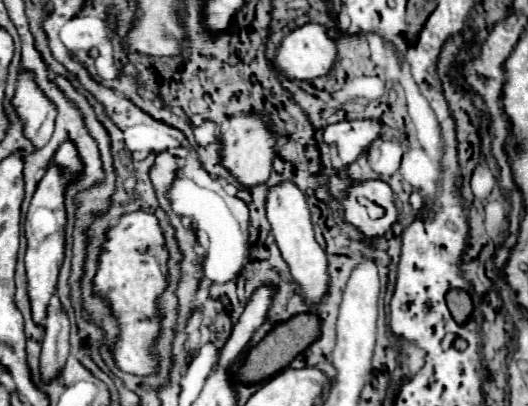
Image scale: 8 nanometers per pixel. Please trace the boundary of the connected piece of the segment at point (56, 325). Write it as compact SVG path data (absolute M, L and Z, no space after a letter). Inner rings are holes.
M48 305L44 321L44 343L40 355L44 379L52 379L64 367L68 357L68 337L70 337L70 321L66 311L62 307Z

